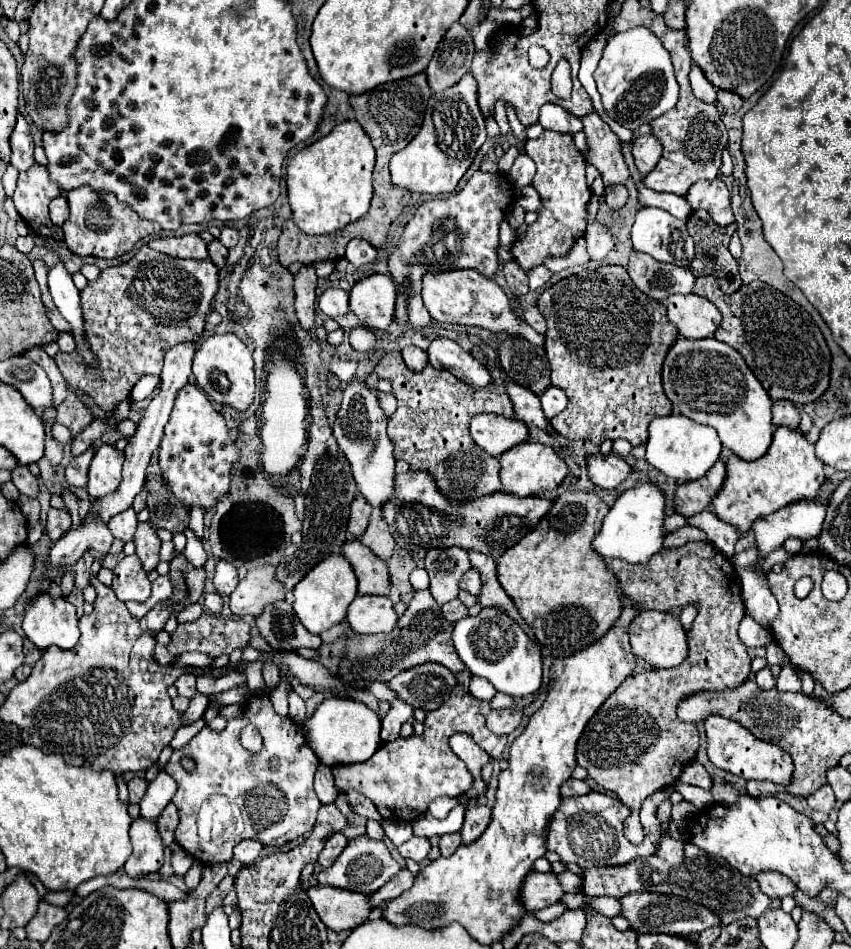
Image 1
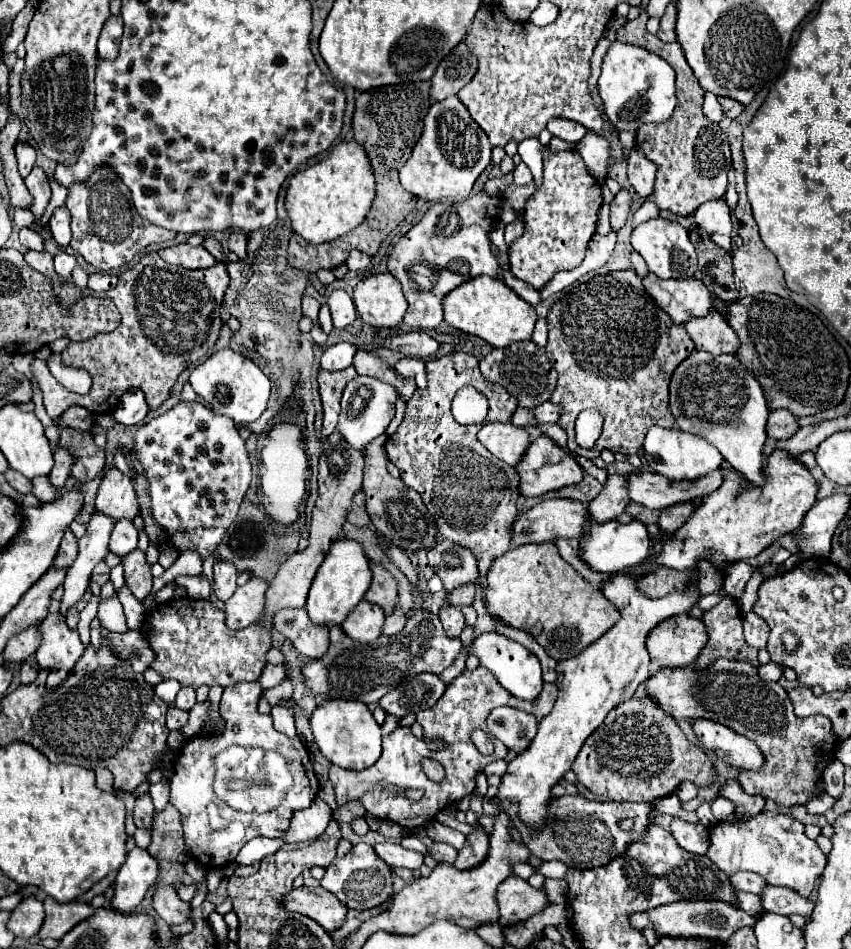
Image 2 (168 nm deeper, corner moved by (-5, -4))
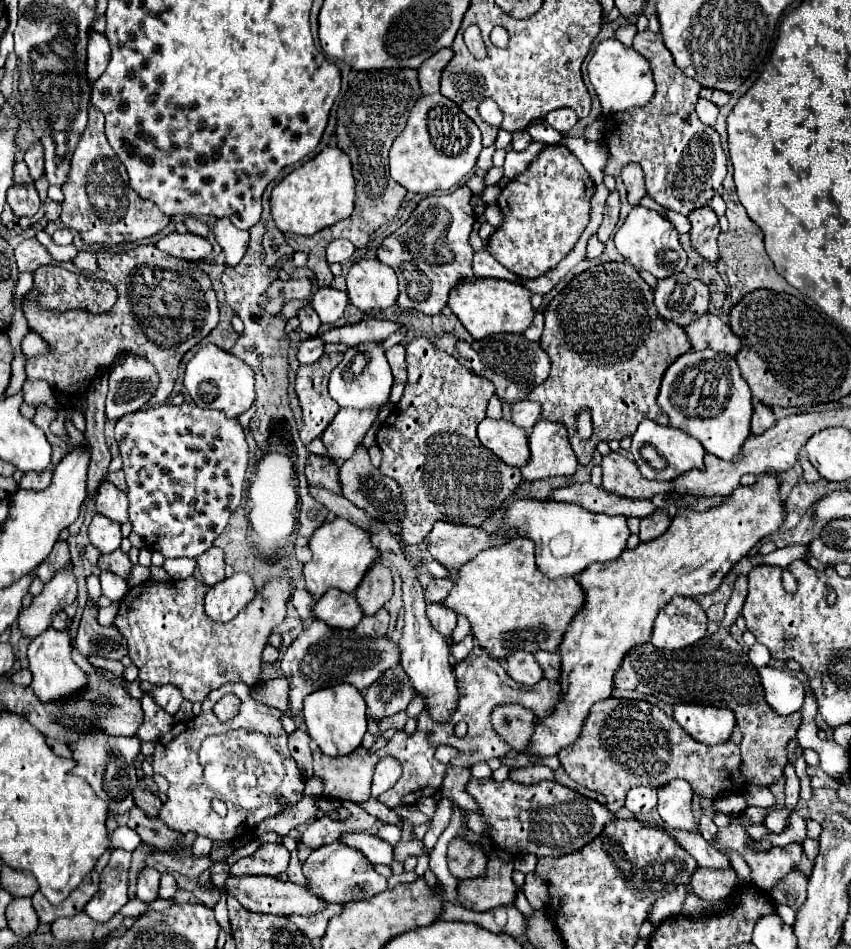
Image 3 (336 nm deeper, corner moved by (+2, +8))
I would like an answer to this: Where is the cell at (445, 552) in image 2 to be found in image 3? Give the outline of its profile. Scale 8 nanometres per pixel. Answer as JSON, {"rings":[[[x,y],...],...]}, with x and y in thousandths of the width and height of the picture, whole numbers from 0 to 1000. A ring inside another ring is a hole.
{"rings":[[[512,549],[503,566],[505,566],[505,572],[503,572],[505,585],[531,602],[538,602],[566,579],[598,571],[591,564],[575,564],[564,555],[531,553],[526,549]]]}

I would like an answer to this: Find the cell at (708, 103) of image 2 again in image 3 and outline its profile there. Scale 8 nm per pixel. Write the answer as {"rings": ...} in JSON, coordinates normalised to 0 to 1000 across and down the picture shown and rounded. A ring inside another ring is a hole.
{"rings":[[[823,104],[820,111],[818,111],[818,119],[820,119],[820,125],[830,132],[839,132],[841,130],[841,123],[844,123],[844,113],[830,104]]]}

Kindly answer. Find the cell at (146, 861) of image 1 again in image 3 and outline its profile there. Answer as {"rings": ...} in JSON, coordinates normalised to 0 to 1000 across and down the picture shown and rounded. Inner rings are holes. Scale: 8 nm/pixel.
{"rings":[[[134,895],[127,914],[118,920],[118,939],[99,956],[99,962],[113,973],[129,970],[148,954],[153,901],[153,897]]]}

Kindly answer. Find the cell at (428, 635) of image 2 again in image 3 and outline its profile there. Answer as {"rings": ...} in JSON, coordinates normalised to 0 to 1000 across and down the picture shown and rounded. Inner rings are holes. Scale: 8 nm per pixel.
{"rings":[[[367,654],[355,669],[336,684],[331,694],[334,713],[341,720],[338,747],[343,753],[355,751],[355,739],[360,732],[390,724],[397,720],[411,720],[418,726],[432,726],[454,705],[468,699],[468,680],[456,671],[447,673],[428,673],[416,665],[390,663],[381,654]]]}

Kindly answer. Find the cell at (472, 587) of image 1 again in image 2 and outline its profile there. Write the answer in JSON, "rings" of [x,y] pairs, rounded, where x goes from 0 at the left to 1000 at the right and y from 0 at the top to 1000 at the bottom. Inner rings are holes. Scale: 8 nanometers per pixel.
{"rings":[[[542,616],[539,621],[535,621],[530,627],[525,627],[528,635],[532,640],[544,640],[544,638],[553,638],[558,631],[558,616]]]}

